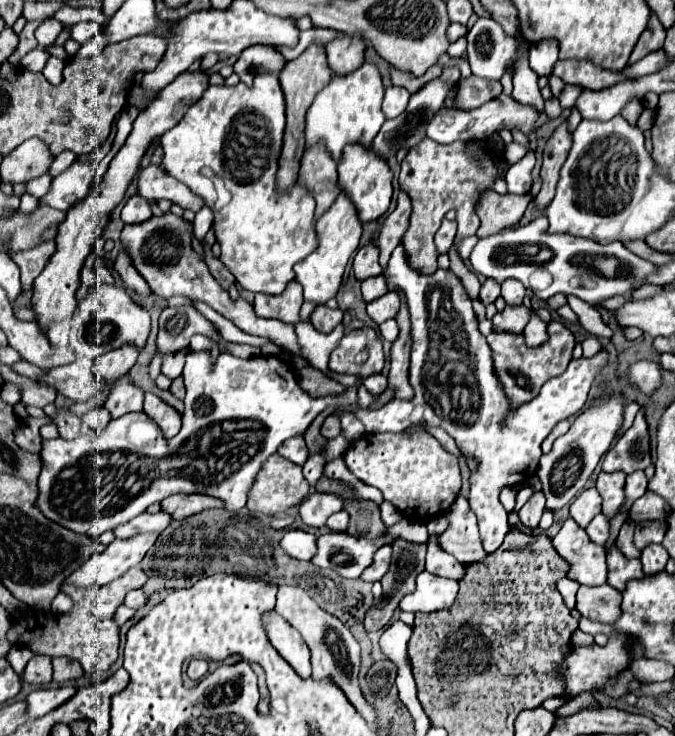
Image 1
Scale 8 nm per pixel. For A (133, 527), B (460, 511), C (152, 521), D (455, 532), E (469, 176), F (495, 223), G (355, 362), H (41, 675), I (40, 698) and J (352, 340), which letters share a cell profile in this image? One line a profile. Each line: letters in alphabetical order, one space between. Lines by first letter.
A C
B D
E
F
G J
H
I

